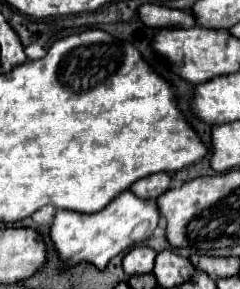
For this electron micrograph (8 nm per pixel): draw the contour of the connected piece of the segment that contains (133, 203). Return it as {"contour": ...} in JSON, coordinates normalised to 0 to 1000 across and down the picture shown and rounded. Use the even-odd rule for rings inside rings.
{"contour":[[[517,657],[450,713],[392,740],[242,727],[208,789],[208,817],[225,830],[233,865],[250,872],[250,893],[275,913],[308,920],[325,907],[375,907],[425,934],[450,913],[450,900],[475,893],[483,879],[525,872],[575,851],[583,837],[617,830],[658,775],[667,727],[650,692],[592,692],[550,657]]]}

